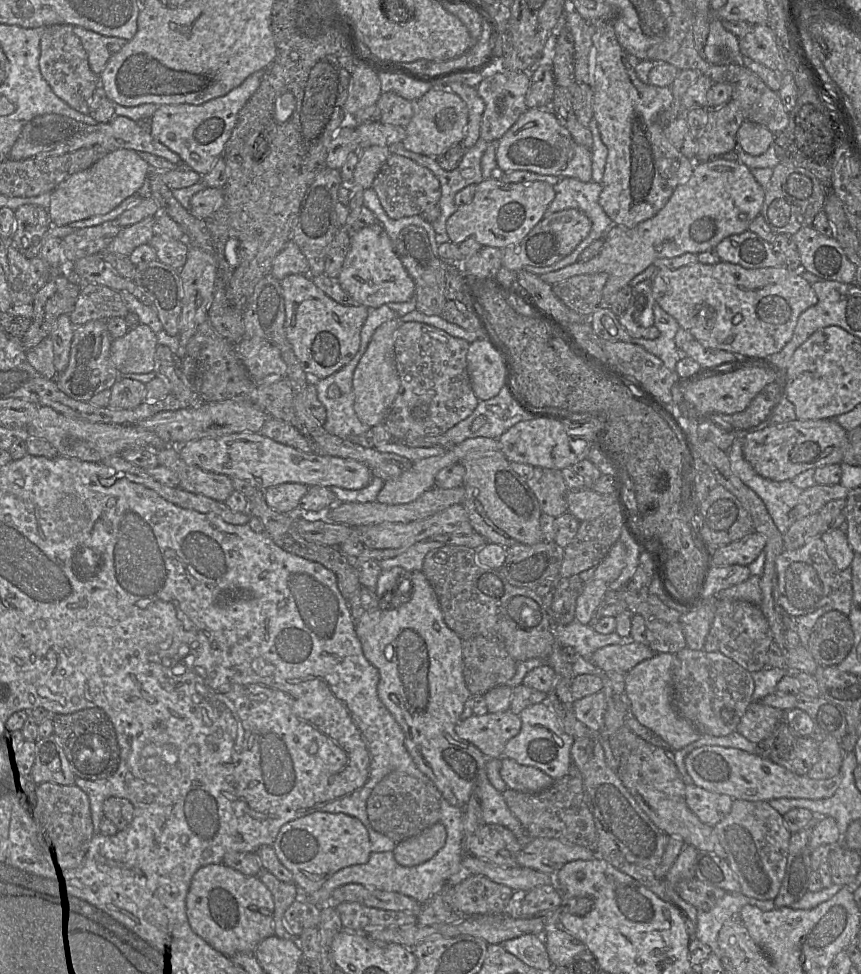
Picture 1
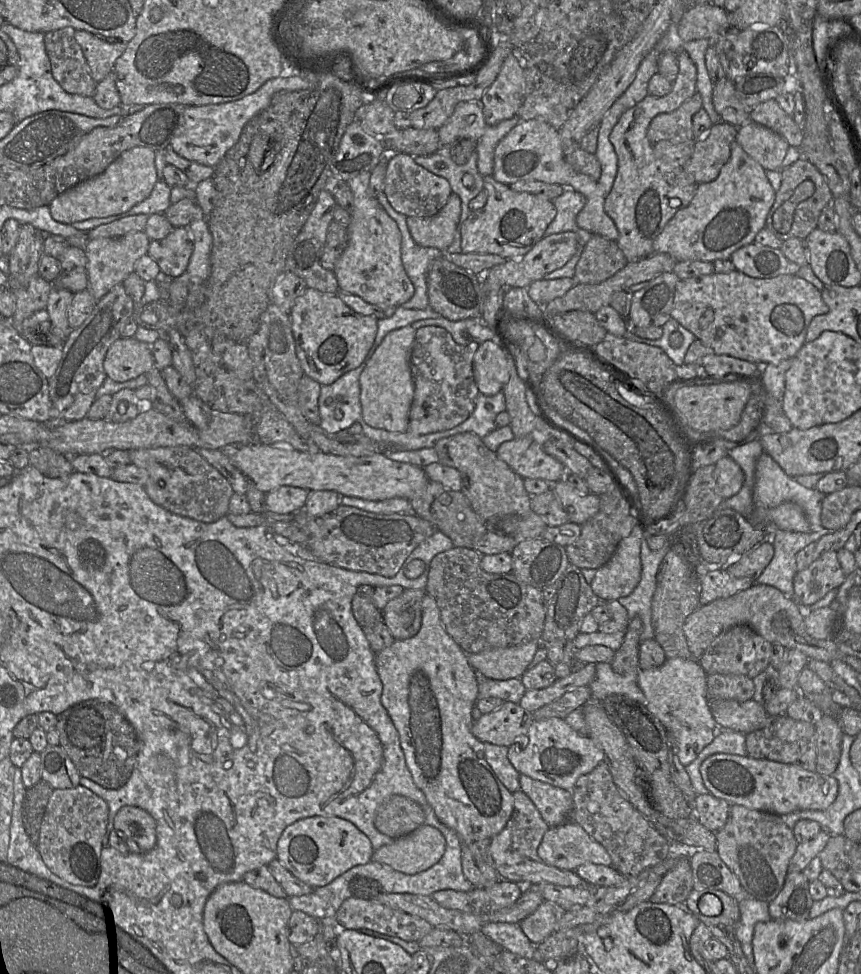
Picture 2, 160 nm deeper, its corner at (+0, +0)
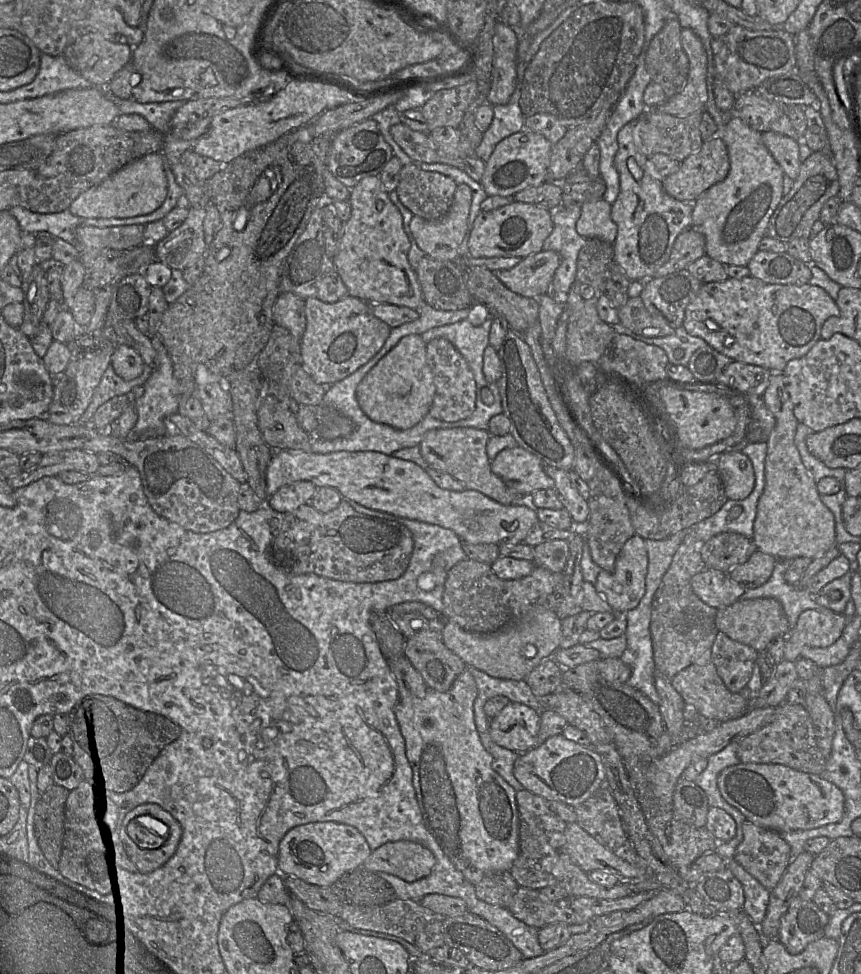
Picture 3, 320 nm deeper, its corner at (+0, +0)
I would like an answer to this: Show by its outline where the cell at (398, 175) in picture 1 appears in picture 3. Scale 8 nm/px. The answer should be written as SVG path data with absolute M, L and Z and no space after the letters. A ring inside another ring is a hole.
M411 162L403 165L400 172L400 180L395 189L401 203L414 215L426 220L437 220L443 217L453 203L457 183L450 177L435 171L425 171L419 167L419 162Z

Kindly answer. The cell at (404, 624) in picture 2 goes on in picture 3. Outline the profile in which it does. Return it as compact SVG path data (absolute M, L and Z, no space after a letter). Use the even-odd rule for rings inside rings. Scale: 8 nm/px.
M425 629L407 638L404 655L420 673L427 687L437 692L448 691L455 679L467 669L467 665L446 647L441 631L437 629Z

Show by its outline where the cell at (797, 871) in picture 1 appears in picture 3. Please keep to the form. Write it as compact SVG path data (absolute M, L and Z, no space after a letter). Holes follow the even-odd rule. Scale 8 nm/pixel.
M796 896L781 918L778 940L790 954L799 954L810 943L825 936L828 922L829 915L813 901Z

